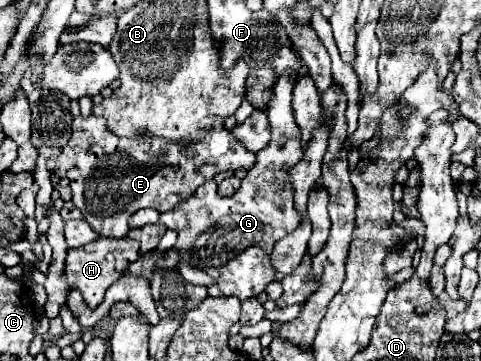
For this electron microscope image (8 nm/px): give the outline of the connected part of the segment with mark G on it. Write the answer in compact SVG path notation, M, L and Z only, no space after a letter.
M284 71L274 85L274 95L266 109L272 139L266 149L256 153L256 165L248 169L240 191L236 191L232 197L220 197L218 185L213 180L196 189L192 197L184 199L176 209L160 217L168 229L178 233L174 249L142 255L130 265L126 275L144 277L151 282L154 269L176 269L180 263L186 263L212 275L226 297L234 295L244 301L258 297L266 289L276 275L270 263L274 243L300 225L300 215L294 209L292 187L288 183L290 169L304 155L300 145L300 129L292 113L292 87L294 83L290 81L290 71Z

